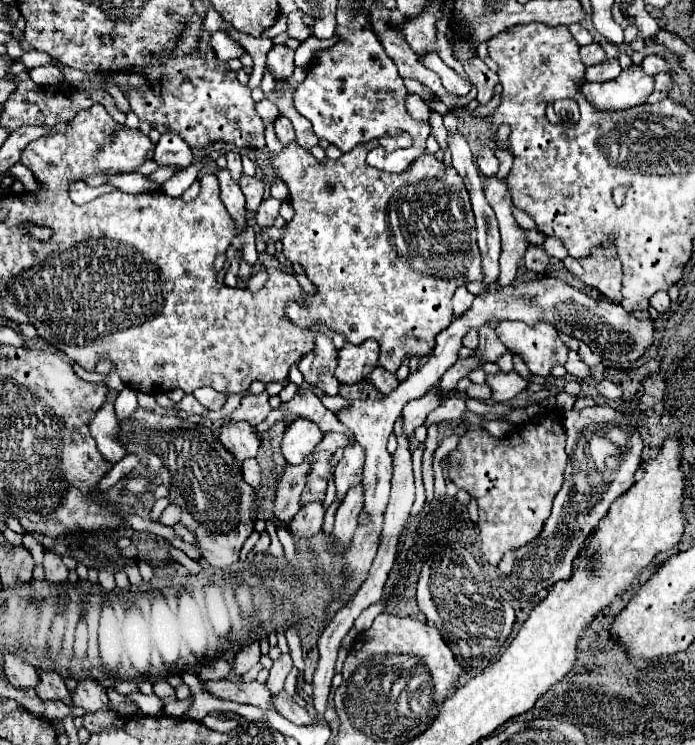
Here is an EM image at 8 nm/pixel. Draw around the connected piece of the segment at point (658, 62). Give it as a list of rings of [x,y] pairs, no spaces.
[[[646,56],[642,62],[642,68],[646,74],[652,74],[652,76],[656,76],[660,72],[668,72],[668,74],[672,72],[672,66],[662,56]]]

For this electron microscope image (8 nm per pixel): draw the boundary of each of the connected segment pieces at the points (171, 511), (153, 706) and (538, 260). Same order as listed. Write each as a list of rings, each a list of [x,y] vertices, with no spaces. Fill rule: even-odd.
[[[168,506],[160,516],[160,522],[164,526],[174,526],[178,524],[178,520],[180,520],[180,506]]]
[[[132,692],[132,694],[128,694],[128,698],[132,698],[146,716],[156,716],[162,710],[162,702],[158,700],[156,694],[148,696],[148,694],[142,694],[142,692]]]
[[[528,246],[528,250],[526,250],[526,254],[524,254],[524,266],[526,266],[526,270],[530,270],[530,272],[534,272],[534,274],[542,274],[544,272],[544,268],[546,268],[546,264],[548,264],[548,254],[544,252],[544,248],[542,246]]]

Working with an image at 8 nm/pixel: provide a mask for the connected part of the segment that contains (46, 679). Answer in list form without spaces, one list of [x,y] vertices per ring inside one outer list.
[[[38,668],[38,676],[40,676],[40,686],[36,688],[36,694],[42,700],[68,700],[70,692],[62,680],[62,676],[58,672],[46,672]]]

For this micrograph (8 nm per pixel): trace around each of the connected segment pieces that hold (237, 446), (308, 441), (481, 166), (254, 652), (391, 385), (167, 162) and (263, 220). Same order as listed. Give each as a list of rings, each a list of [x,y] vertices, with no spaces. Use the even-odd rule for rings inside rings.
[[[224,424],[218,438],[238,462],[246,458],[256,458],[260,448],[260,436],[250,424]]]
[[[296,418],[284,432],[282,454],[288,464],[300,464],[322,440],[322,430],[304,418]]]
[[[488,146],[482,148],[480,156],[476,158],[476,166],[480,170],[480,174],[496,174],[498,172],[498,160]]]
[[[254,640],[252,644],[246,644],[240,648],[240,652],[236,654],[236,662],[234,662],[234,672],[238,676],[244,676],[256,662],[260,660],[260,646],[258,640]]]
[[[378,366],[376,370],[372,370],[370,378],[372,378],[372,382],[374,382],[376,390],[380,392],[380,396],[384,396],[384,394],[388,394],[388,392],[396,390],[396,386],[398,386],[396,374],[388,374],[388,372],[386,372],[384,368],[380,368],[380,366]]]
[[[168,132],[160,138],[154,152],[154,160],[158,162],[158,166],[172,166],[174,170],[184,170],[192,164],[194,156],[188,144],[178,134]]]
[[[266,198],[264,202],[262,202],[262,206],[258,208],[258,214],[256,214],[256,224],[258,224],[258,228],[270,228],[272,224],[274,224],[274,218],[278,216],[278,210],[280,210],[280,200],[276,200],[276,198]]]

